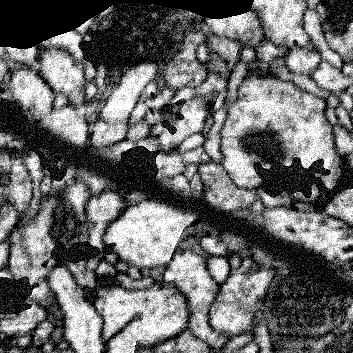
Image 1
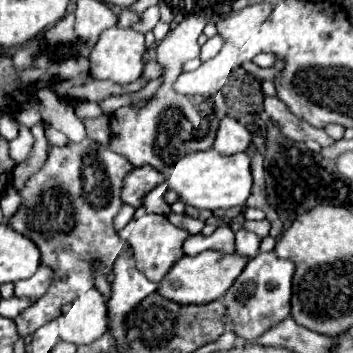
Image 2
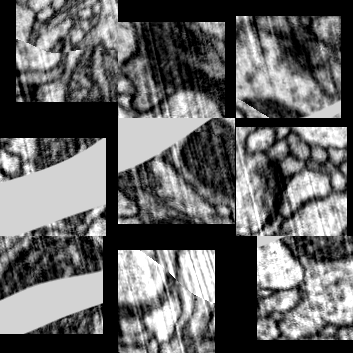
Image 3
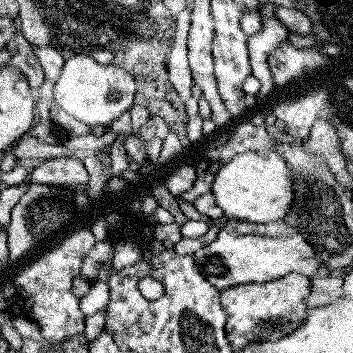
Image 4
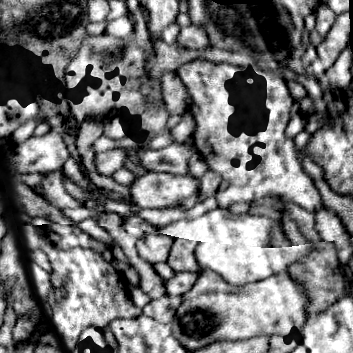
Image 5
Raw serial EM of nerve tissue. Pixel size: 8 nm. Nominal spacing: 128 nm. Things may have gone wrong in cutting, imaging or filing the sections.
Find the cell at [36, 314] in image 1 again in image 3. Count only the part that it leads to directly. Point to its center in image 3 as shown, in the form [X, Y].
[282, 301]

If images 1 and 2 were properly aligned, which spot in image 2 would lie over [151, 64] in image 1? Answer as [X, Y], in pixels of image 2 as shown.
[214, 2]

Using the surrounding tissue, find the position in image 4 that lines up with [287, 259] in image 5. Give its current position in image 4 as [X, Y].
[315, 204]

